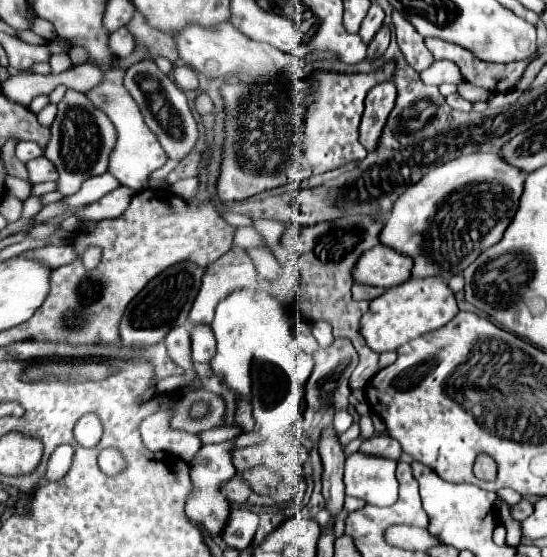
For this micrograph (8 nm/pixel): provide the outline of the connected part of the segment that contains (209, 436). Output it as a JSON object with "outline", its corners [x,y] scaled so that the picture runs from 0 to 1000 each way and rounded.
{"outline":[[[422,763],[422,767],[397,767],[397,770],[382,770],[382,774],[367,774],[364,788],[367,795],[408,795],[419,792],[426,785],[433,785],[441,777],[437,767]]]}

